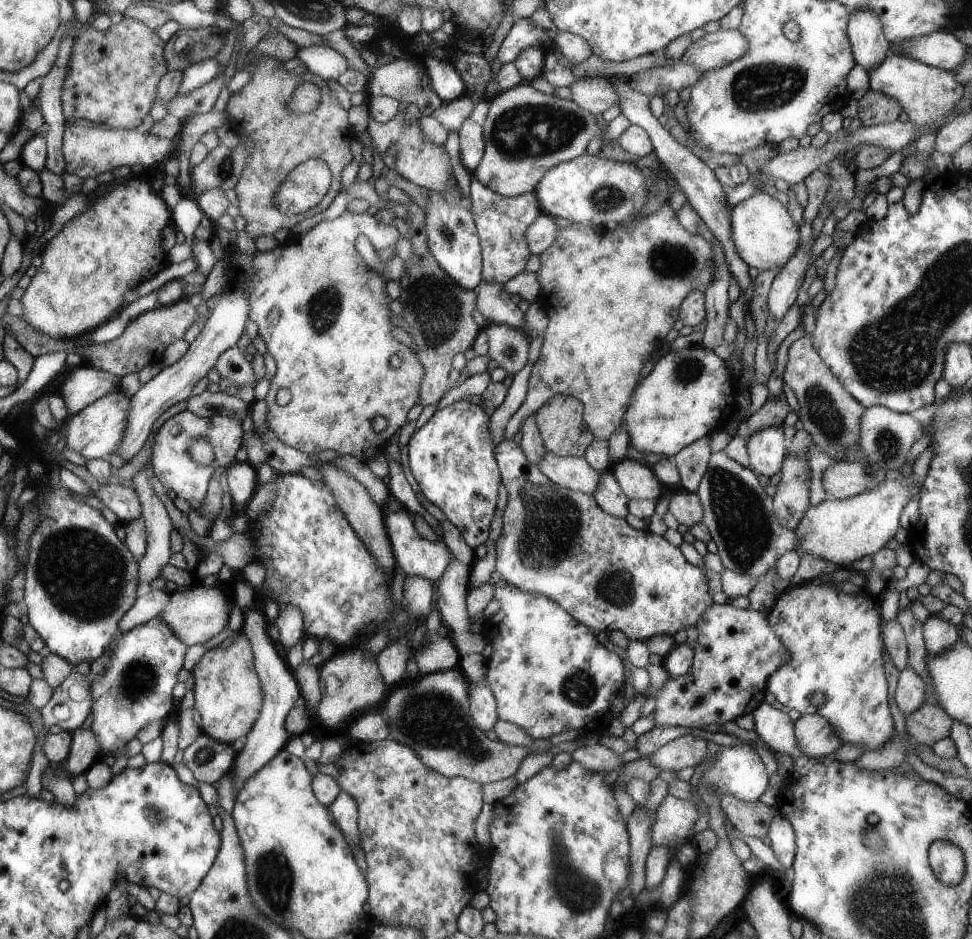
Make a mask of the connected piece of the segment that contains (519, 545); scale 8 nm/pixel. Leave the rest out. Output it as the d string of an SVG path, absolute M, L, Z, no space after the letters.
M515 438L504 439L500 444L497 444L495 455L499 461L500 470L503 472L503 483L508 492L506 509L502 515L502 534L495 545L497 556L495 570L501 574L502 579L516 585L520 590L551 598L569 614L570 618L587 626L590 630L596 630L597 633L606 632L609 634L618 630L618 632L624 632L630 641L636 640L645 643L649 638L656 635L674 636L680 630L688 630L692 626L697 628L700 617L714 602L708 591L708 579L704 572L698 566L688 562L678 547L674 547L662 535L656 536L651 531L634 530L626 520L620 520L615 515L605 512L592 495L573 491L553 483L535 463L527 458L520 443L517 443Z

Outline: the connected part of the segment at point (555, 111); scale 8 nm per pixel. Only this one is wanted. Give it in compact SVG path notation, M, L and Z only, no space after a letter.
M528 82L500 92L488 103L488 115L483 125L485 151L473 176L492 192L505 197L531 193L553 166L584 154L590 140L602 134L606 126L601 118L596 118L591 111L584 110L579 103L560 99L556 95L545 95Z

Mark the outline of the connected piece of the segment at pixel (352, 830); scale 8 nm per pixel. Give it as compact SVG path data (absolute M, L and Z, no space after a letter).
M341 791L331 804L331 815L344 835L346 842L352 847L361 846L361 830L359 826L358 803L352 795Z

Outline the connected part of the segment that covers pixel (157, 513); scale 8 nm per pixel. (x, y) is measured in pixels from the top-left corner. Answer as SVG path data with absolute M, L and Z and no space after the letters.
M146 465L133 477L131 484L134 486L136 494L139 495L139 501L142 506L141 517L144 519L145 529L147 532L147 547L139 568L139 586L141 593L143 593L147 590L151 581L160 576L160 571L163 569L163 566L169 563L172 554L172 551L170 551L170 534L172 534L174 526L171 523L171 518L168 514L167 508L153 489Z

